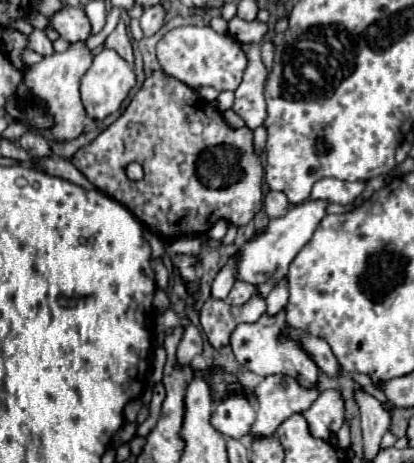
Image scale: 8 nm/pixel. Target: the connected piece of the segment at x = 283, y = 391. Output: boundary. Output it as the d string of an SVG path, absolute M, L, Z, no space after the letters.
M277 374L263 378L263 382L253 388L253 396L257 402L257 420L249 434L255 440L261 436L273 436L281 422L293 414L305 412L319 392L317 388L305 390L297 384L297 380Z

